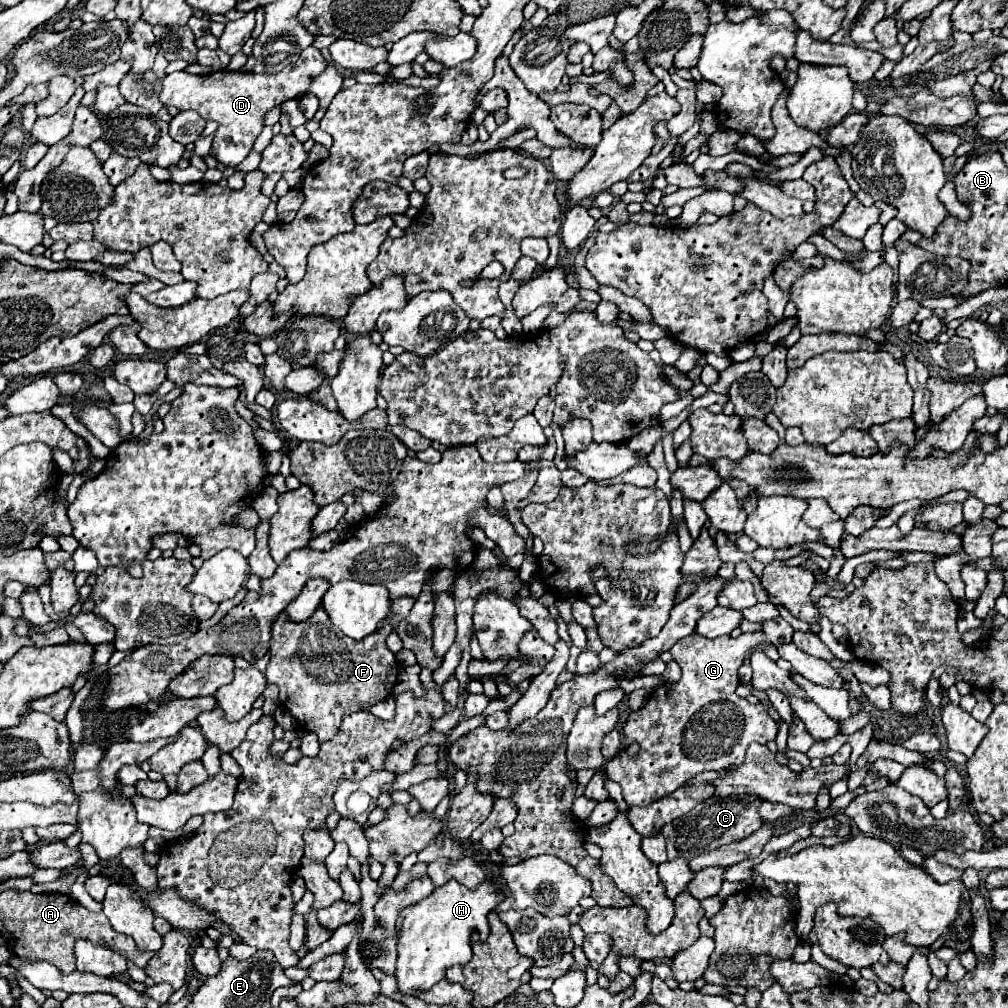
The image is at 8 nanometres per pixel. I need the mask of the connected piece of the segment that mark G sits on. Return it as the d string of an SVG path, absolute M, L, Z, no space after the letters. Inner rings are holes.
M690 634L672 646L670 654L682 668L682 678L676 684L664 684L664 690L654 690L642 710L630 712L622 730L622 750L604 764L604 774L622 786L628 806L648 806L672 794L700 772L740 766L752 742L766 744L776 740L778 722L766 708L752 706L734 694L738 686L736 672L746 654L760 644L760 636L742 634L738 638L722 636L708 640ZM634 742L640 750L636 756L628 756L626 746Z

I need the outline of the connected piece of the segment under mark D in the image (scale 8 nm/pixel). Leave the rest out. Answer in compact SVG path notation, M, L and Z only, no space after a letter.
M314 46L302 50L300 58L292 64L288 64L284 70L276 74L254 74L254 72L230 72L220 70L206 76L194 76L188 72L174 72L164 78L164 88L160 94L160 100L164 106L176 106L180 110L196 110L204 120L218 122L218 130L214 136L212 150L216 154L216 160L224 166L238 166L248 152L252 150L252 144L256 136L264 128L264 114L280 106L282 102L290 98L298 98L308 92L310 82L324 72L328 62L316 50Z

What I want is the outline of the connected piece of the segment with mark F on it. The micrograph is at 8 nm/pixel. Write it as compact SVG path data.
M322 606L306 622L290 622L282 612L272 626L272 658L266 678L280 688L280 704L294 716L298 726L314 732L318 742L326 742L338 734L344 716L366 710L368 704L392 694L400 670L394 654L386 648L386 638L392 630L394 626L384 626L366 640L354 642L332 626Z

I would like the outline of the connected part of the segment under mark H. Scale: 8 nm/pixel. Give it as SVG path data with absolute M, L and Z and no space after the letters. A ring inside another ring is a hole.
M450 880L438 886L428 898L404 908L404 926L398 938L398 962L396 980L404 994L424 992L446 976L452 964L462 964L472 958L470 936L478 932L484 942L489 936L488 914L498 908L506 898L500 884L484 880L476 888L466 888L458 880Z

